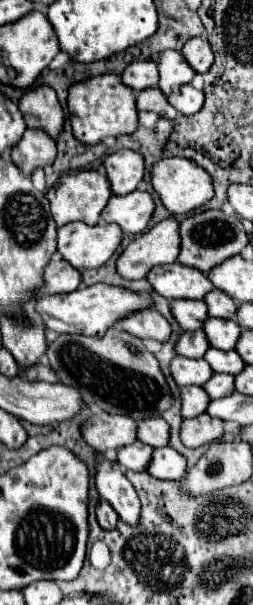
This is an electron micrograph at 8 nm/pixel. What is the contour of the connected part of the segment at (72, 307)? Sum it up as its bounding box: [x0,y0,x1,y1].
[36,284,152,336]

